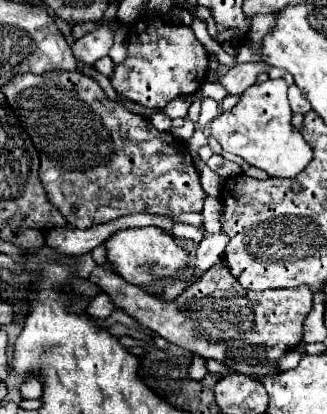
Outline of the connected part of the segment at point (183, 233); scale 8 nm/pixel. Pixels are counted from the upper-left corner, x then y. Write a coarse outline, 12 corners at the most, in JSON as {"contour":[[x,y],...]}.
{"contour":[[177,221],[173,235],[179,239],[201,241],[203,233],[197,227]]}

